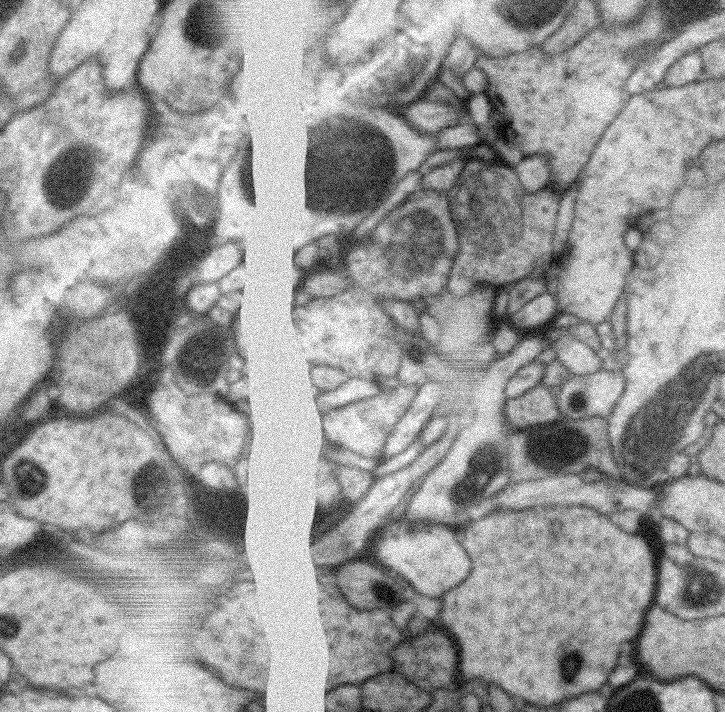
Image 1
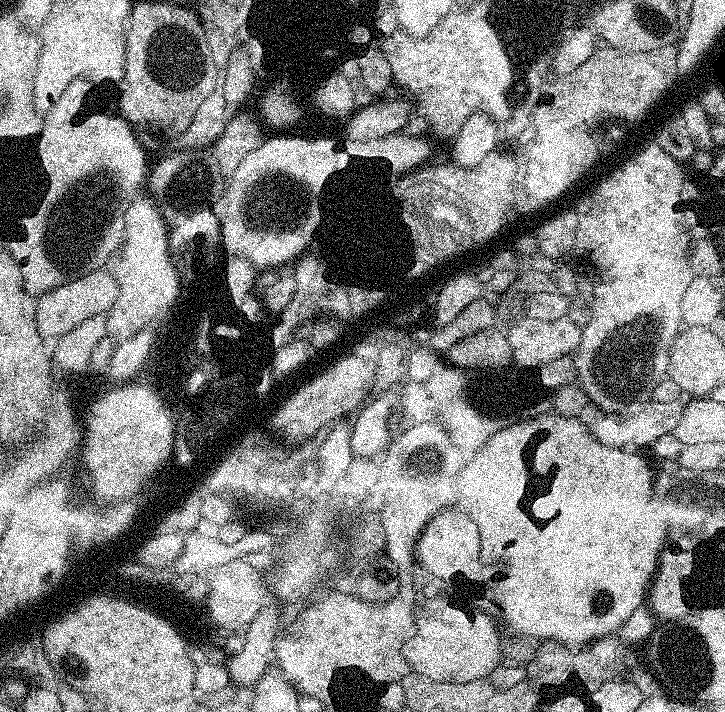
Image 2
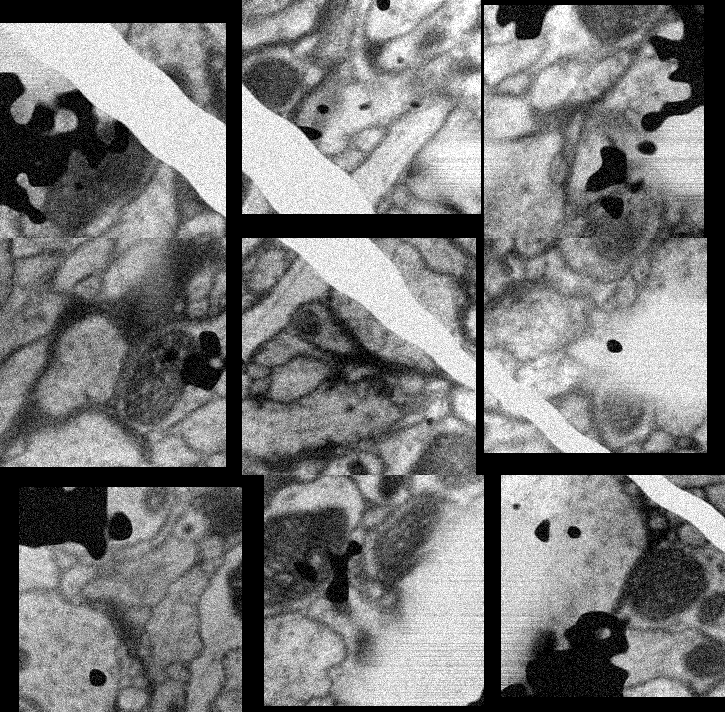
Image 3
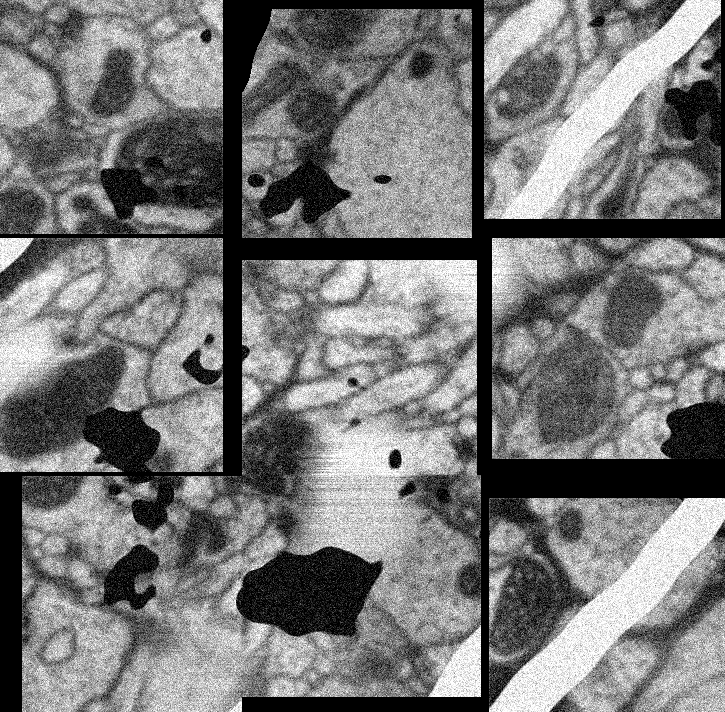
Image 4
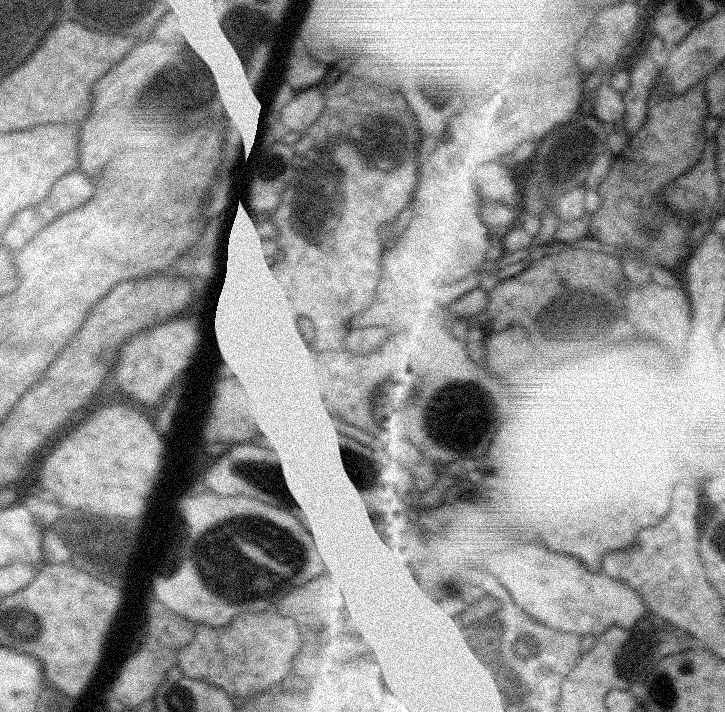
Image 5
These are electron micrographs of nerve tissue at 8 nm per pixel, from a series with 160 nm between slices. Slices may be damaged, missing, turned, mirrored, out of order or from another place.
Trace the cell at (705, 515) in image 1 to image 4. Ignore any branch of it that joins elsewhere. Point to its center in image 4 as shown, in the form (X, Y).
(258, 154)

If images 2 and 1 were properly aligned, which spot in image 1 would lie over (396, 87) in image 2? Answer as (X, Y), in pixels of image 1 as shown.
(489, 81)

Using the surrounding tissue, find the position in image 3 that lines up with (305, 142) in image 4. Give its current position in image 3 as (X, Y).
(676, 537)

